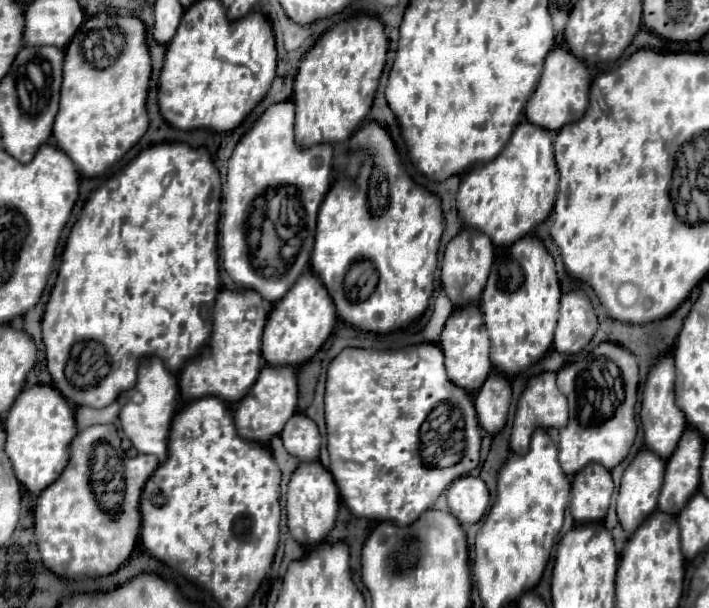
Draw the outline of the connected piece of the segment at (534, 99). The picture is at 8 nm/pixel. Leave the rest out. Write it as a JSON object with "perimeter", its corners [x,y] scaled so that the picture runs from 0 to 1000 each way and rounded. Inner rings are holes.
{"perimeter":[[[783,77],[772,97],[769,97],[769,113],[763,123],[763,133],[743,166],[740,176],[740,192],[752,206],[763,206],[766,212],[786,215],[791,206],[817,199],[825,189],[825,179],[831,173],[831,143],[834,143],[834,123],[825,110],[825,104],[814,94],[808,94],[800,81]]]}

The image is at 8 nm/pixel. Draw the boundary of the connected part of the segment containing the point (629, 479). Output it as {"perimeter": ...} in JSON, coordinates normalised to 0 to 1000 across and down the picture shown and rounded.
{"perimeter":[[[913,738],[898,745],[893,762],[882,771],[876,801],[873,801],[873,817],[870,817],[870,850],[884,880],[893,880],[898,867],[927,840],[927,821],[935,798],[935,778],[938,778],[938,758]]]}

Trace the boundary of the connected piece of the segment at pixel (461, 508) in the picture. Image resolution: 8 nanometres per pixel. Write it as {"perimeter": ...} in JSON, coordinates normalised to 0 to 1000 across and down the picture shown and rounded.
{"perimeter":[[[647,785],[630,804],[630,831],[647,860],[673,860],[690,834],[690,804],[676,785]]]}

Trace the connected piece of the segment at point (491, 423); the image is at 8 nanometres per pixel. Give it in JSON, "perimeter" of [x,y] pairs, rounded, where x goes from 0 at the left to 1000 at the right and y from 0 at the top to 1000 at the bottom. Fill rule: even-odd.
{"perimeter":[[[693,617],[670,653],[670,673],[676,699],[690,712],[701,715],[715,692],[721,663],[721,633],[707,617]]]}

